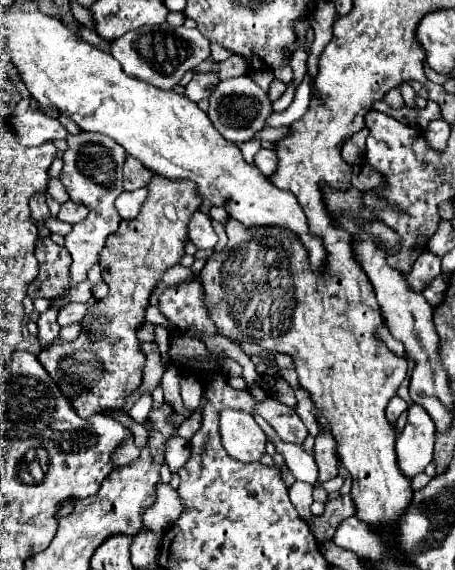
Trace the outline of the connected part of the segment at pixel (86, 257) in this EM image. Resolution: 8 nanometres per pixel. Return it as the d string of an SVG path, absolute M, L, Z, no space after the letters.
M80 132L76 136L68 136L68 150L64 152L64 168L60 174L62 184L66 186L70 200L84 204L86 208L90 208L92 216L86 216L84 222L76 224L72 228L72 232L66 236L66 248L72 256L72 266L70 266L70 286L64 292L64 296L56 298L56 306L50 306L46 312L40 314L38 320L38 340L42 344L42 348L50 346L56 338L58 338L58 330L60 326L56 324L56 314L60 314L60 308L64 304L68 304L66 296L70 292L70 288L78 286L80 282L88 280L88 270L100 262L100 250L104 248L106 238L118 228L120 224L120 214L116 214L116 198L124 192L124 180L122 180L122 164L126 158L126 150L116 144L112 138L104 136L104 134L94 134L94 132Z

